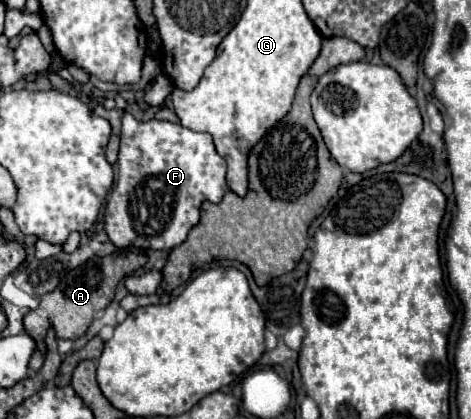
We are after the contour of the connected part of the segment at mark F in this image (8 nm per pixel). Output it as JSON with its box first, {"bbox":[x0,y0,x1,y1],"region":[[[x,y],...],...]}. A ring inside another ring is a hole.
{"bbox":[105,111,229,251],"region":[[[123,111],[123,129],[121,129],[121,149],[119,149],[119,173],[117,183],[107,197],[105,207],[105,231],[109,241],[119,251],[151,251],[151,249],[173,249],[181,245],[191,227],[199,223],[199,207],[203,201],[219,203],[229,191],[225,181],[225,161],[217,155],[211,135],[197,133],[183,125],[169,121],[137,121],[131,113]]]}

